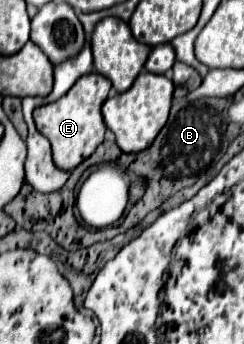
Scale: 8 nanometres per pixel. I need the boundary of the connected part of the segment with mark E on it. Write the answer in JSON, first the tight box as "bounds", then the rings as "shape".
{"bounds":[34,74,112,170],"shape":[[[88,74],[76,80],[76,84],[56,102],[44,104],[34,110],[34,122],[40,134],[44,134],[52,144],[52,158],[60,170],[74,170],[82,160],[86,160],[96,146],[104,140],[106,124],[102,120],[102,104],[108,98],[112,84],[102,74]]]}

